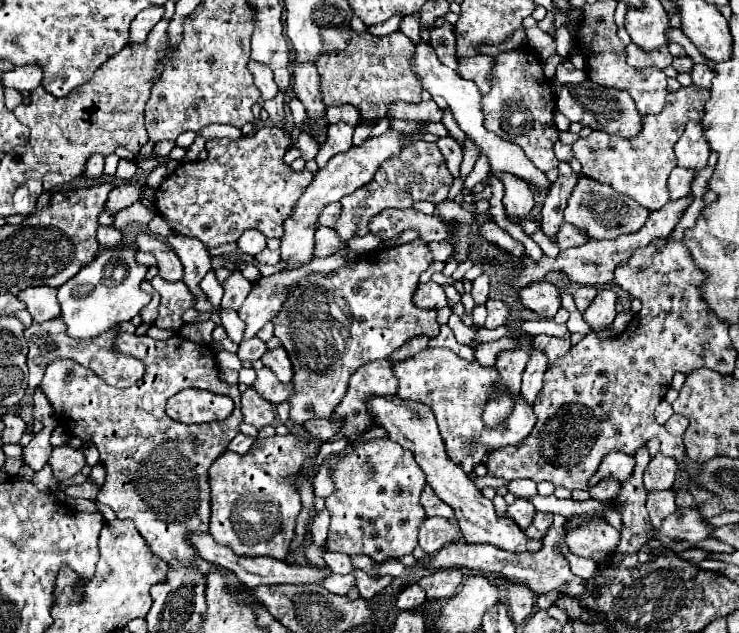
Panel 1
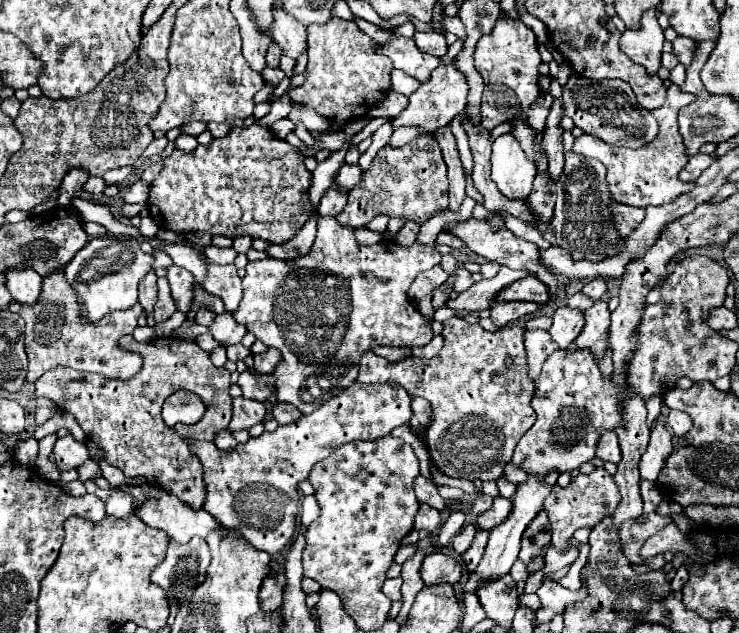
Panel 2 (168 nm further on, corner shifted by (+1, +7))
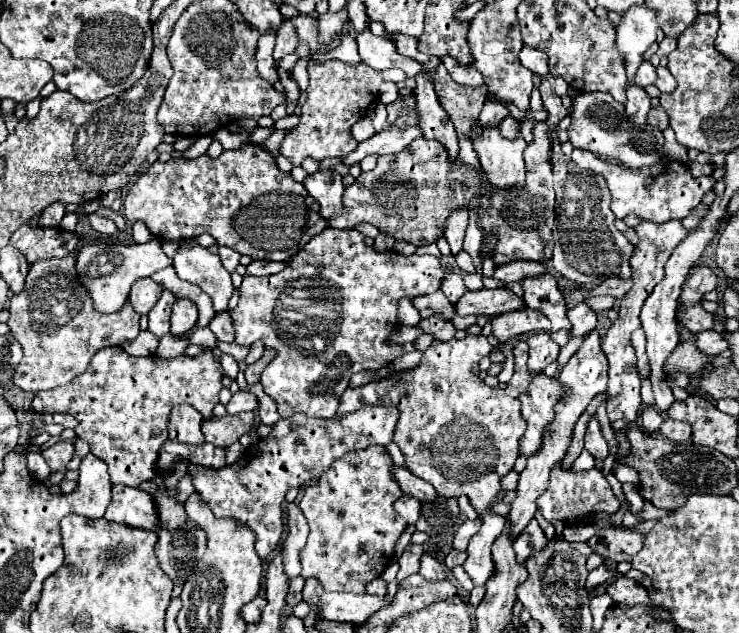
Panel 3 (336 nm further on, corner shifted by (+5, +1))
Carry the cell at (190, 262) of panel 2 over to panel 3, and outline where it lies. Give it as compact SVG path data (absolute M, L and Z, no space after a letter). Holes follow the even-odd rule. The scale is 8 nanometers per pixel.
M158 240L146 244L86 244L76 252L76 272L82 272L82 286L88 290L94 310L102 314L118 312L126 304L130 288L138 278L152 276L156 270L168 266L172 266L172 258L162 252Z

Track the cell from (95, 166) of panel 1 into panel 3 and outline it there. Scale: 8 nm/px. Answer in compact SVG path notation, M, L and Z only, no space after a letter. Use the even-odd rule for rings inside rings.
M56 202L56 204L52 204L50 208L46 208L42 212L42 216L38 220L38 226L42 226L42 228L48 228L48 226L58 228L62 218L64 218L64 214L66 214L66 206L62 202Z

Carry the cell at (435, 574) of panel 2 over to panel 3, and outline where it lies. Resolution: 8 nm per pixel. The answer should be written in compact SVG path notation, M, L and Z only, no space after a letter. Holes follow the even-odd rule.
M430 554L422 556L422 566L420 566L420 574L430 580L430 582L438 582L438 580L446 580L446 572L444 566Z

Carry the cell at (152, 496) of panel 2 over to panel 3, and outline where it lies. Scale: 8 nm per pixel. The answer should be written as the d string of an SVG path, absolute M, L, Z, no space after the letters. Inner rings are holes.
M112 486L112 500L106 508L106 518L142 530L160 530L158 506L148 492L130 486Z

